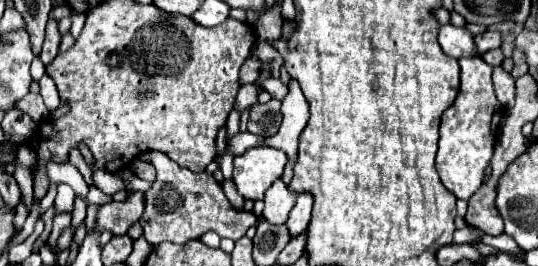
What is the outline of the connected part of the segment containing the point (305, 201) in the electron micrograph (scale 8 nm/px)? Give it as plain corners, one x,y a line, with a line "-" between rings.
303,192
297,196
297,204
289,214
287,226
291,236
297,236
301,232
305,232
309,220
311,220
311,208
313,208
313,196
309,192

